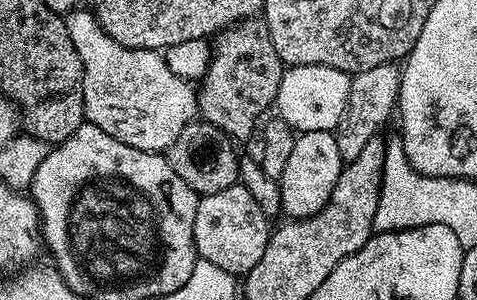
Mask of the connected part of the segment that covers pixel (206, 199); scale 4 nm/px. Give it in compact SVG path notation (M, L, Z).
M240 184L224 188L221 192L200 195L195 208L195 248L198 258L209 261L223 272L244 276L259 264L267 249L271 233L271 219L260 210L251 192Z

